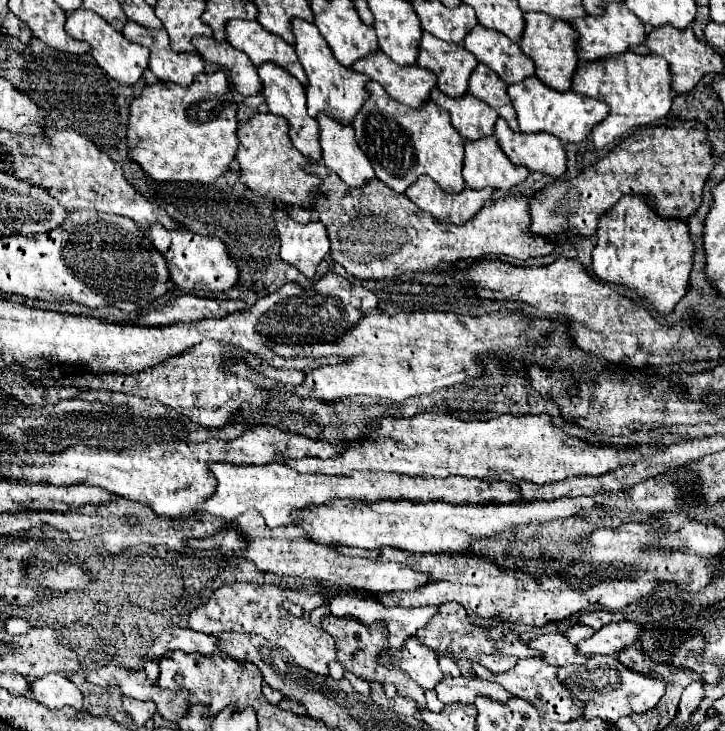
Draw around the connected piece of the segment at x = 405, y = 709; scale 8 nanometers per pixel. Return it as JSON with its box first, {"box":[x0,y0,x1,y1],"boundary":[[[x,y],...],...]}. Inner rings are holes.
{"box":[389,695,421,715],"boundary":[[[395,695],[395,705],[393,707],[389,707],[393,713],[399,713],[399,715],[417,715],[417,713],[421,713],[421,707],[417,707],[417,703],[415,701],[411,701],[409,697],[399,697],[399,695]]]}

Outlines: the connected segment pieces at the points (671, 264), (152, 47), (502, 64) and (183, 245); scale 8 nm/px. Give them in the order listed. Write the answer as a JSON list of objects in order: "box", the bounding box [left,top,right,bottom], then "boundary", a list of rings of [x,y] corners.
[{"box":[593,195,693,313],"boundary":[[[625,195],[609,213],[599,217],[597,225],[597,243],[593,249],[593,273],[609,283],[621,283],[633,287],[639,297],[653,303],[659,313],[671,313],[673,307],[681,301],[689,287],[689,273],[693,269],[693,241],[689,235],[687,221],[683,219],[663,219],[647,205],[645,197]]]},{"box":[123,21,203,85],"boundary":[[[127,21],[125,29],[123,29],[123,35],[133,41],[133,43],[139,43],[139,45],[145,45],[151,55],[149,55],[149,69],[153,71],[153,75],[159,79],[159,81],[167,81],[167,83],[177,83],[177,85],[191,85],[191,81],[195,79],[197,73],[203,73],[203,59],[197,55],[197,53],[177,53],[171,49],[169,45],[169,35],[165,29],[147,29],[139,23],[133,23],[133,21]]]},{"box":[463,25,533,85],"boundary":[[[477,25],[465,37],[463,45],[477,57],[477,61],[491,67],[507,85],[533,75],[533,61],[519,49],[517,43],[493,29]]]},{"box":[145,225,239,291],"boundary":[[[153,225],[151,229],[145,231],[145,235],[151,237],[151,243],[155,245],[155,249],[159,249],[167,257],[167,267],[169,267],[169,273],[171,273],[171,281],[177,287],[181,287],[185,291],[193,291],[193,289],[229,291],[237,285],[239,265],[229,255],[229,251],[225,249],[225,245],[219,239],[203,237],[203,235],[197,235],[193,231],[185,231],[185,229],[169,231],[161,225]]]}]

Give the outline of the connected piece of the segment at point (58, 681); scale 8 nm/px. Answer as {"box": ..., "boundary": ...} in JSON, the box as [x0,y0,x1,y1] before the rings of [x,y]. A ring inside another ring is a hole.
{"box":[29,673,83,711],"boundary":[[[47,673],[39,679],[31,679],[29,685],[31,685],[29,697],[49,709],[61,709],[63,705],[71,705],[77,711],[83,711],[81,691],[75,687],[73,681],[69,681],[61,673]]]}

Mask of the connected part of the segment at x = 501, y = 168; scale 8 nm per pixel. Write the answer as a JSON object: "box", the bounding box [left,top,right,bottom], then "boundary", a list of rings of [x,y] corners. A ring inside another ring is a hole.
{"box":[463,135,529,189],"boundary":[[[493,135],[465,143],[463,179],[471,189],[511,189],[521,185],[527,175],[529,169],[513,165]]]}

